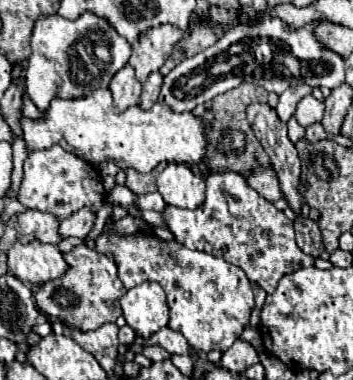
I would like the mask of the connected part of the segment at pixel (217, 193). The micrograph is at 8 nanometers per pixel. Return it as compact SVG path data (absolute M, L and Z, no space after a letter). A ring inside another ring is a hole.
M233 171L211 173L207 177L207 199L195 211L169 205L163 211L163 217L181 245L223 257L227 263L241 267L249 281L259 283L267 293L275 291L283 275L313 267L315 263L311 255L305 255L297 247L293 223L283 215L283 211L259 197L259 193L247 185L247 179Z

